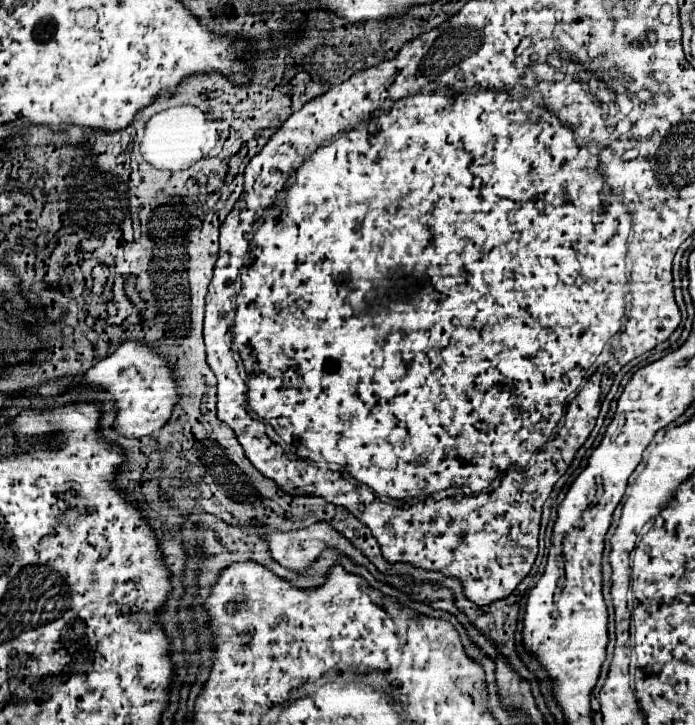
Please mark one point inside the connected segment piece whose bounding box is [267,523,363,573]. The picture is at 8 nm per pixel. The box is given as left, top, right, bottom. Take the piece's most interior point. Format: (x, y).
(296, 550)

